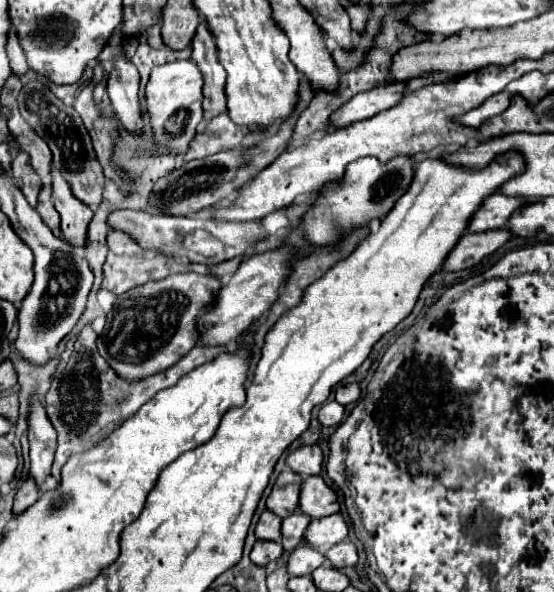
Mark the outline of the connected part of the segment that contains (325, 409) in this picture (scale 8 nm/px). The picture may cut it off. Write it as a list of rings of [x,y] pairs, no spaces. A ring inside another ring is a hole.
[[[335,400],[323,404],[321,410],[319,410],[319,422],[323,426],[335,426],[335,424],[339,424],[343,420],[343,416],[345,416],[345,406],[341,406]]]

